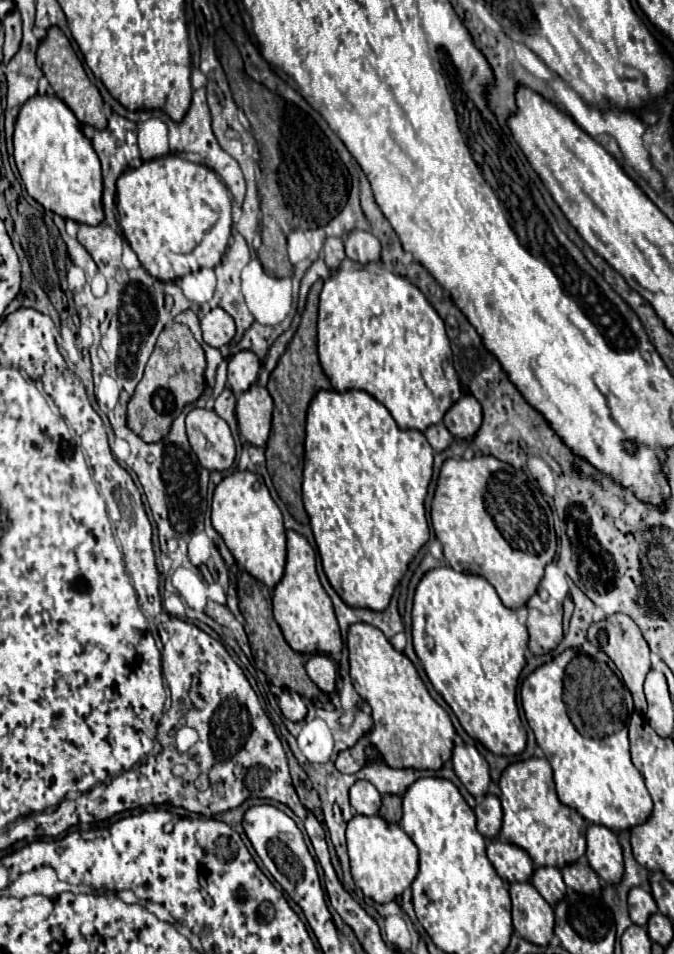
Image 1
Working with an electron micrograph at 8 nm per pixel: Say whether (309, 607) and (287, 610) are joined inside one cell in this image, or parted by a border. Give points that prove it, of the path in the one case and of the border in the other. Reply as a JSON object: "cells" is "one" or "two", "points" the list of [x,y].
{"cells":"one","points":[[305,597]]}

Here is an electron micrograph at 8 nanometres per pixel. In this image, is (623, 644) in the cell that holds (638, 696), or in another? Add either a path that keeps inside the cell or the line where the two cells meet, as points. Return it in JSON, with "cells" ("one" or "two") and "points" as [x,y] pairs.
{"cells":"one","points":[[635,670]]}

